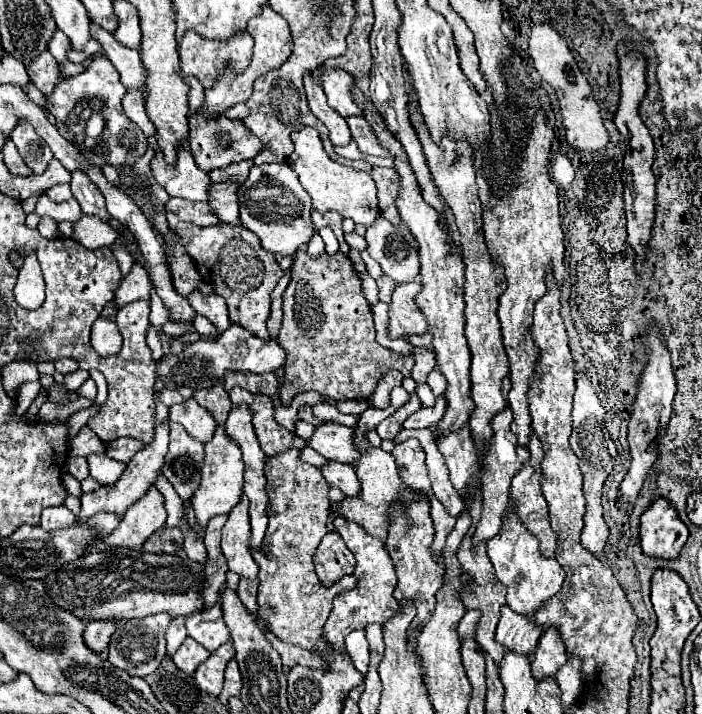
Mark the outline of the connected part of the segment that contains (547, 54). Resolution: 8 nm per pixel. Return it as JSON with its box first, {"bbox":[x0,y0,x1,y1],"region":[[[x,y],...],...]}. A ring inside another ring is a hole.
{"bbox":[528,24,606,152],"region":[[[534,24],[530,30],[530,40],[528,40],[528,54],[534,60],[534,68],[546,80],[558,94],[560,100],[560,110],[564,118],[564,128],[566,128],[566,140],[570,146],[582,152],[594,152],[606,146],[606,126],[600,114],[600,106],[594,100],[592,86],[576,66],[574,56],[570,54],[570,48],[566,42],[560,38],[560,34],[550,28],[548,24]],[[592,94],[592,98],[588,98]]]}

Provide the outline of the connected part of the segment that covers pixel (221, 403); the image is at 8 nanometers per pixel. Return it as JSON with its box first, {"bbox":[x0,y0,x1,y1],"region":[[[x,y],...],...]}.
{"bbox":[194,382,232,426],"region":[[[216,382],[210,390],[200,390],[194,394],[194,398],[198,400],[198,404],[202,408],[206,408],[220,426],[224,426],[230,410],[232,410],[232,402],[230,402],[230,396],[228,392],[224,390],[222,382]]]}

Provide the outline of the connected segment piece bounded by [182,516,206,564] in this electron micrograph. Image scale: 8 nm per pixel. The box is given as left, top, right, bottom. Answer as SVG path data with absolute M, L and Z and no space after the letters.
M186 516L182 518L182 530L184 530L184 552L188 554L188 558L200 562L200 564L206 564L206 550L204 550L204 544L200 544L200 540L194 538L194 534L190 532L190 526L186 522Z

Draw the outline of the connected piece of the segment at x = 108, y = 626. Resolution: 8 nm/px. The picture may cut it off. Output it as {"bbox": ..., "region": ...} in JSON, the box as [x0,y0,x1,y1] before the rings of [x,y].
{"bbox":[84,620,116,652],"region":[[[90,620],[84,630],[84,640],[90,646],[90,650],[102,652],[108,646],[114,632],[116,620]]]}

